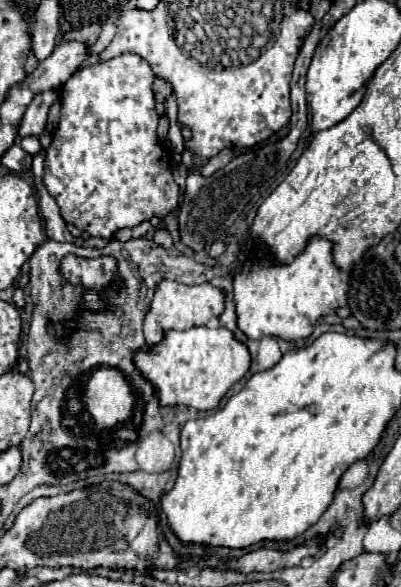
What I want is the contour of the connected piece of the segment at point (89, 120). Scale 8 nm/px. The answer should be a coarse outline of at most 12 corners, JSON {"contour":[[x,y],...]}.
{"contour":[[136,54],[62,86],[44,184],[110,240],[178,206],[154,72]]}

